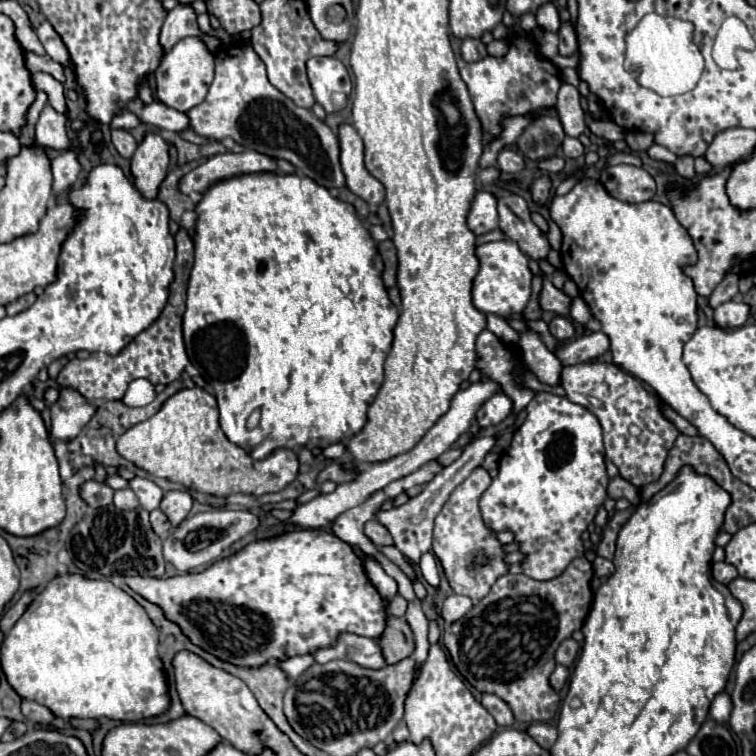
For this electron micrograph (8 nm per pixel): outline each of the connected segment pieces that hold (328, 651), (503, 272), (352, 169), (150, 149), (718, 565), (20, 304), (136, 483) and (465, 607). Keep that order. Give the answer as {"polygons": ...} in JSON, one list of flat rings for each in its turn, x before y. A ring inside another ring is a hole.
{"polygons":[[[342,634,334,648,324,648,322,652,316,652,314,660,318,664,326,664,330,660,346,660,370,670,380,670,386,666,380,644,376,640,354,634]],[[512,240,488,242,488,244,482,244,476,248,476,258,480,262,480,270,472,284,474,308,480,312,502,316,502,318,522,312,530,300,532,272,528,268,528,258,526,258,526,254,520,252,518,244,514,244]],[[340,126,340,162,350,192,376,208,384,202,384,186,364,166,364,142,352,126]],[[148,134,140,142,138,150,132,156,130,172,134,176,136,190,144,198,154,200,168,172,168,144,162,136]],[[714,562,712,564,712,574,720,584,730,584,730,580,734,580,738,576,736,568,728,562]],[[30,292,30,294,26,294,26,296,22,296,22,298,18,298,18,300,10,302,10,304,6,304,6,312,8,312,8,316,14,316,14,314,26,310,30,304,34,304,34,300,36,300,36,294]],[[136,476,134,480,130,480,130,488,132,488,134,494,138,496,140,506,142,506,144,510,148,510,148,512,156,510,156,508,160,506,162,498,164,498,162,488,156,486,156,484,154,484,152,480,148,480,148,478,138,478,138,476]],[[452,594,444,600,442,604,442,618,446,624,452,624,456,620,460,620,468,610,472,608,472,600,460,594]]]}

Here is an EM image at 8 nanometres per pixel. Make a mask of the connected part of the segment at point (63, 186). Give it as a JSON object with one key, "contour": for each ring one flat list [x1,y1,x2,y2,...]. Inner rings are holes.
{"contour":[[62,152,58,158,50,162,50,168,52,168,52,192,54,194,68,192,72,186,76,186,78,174,82,172,74,152]]}

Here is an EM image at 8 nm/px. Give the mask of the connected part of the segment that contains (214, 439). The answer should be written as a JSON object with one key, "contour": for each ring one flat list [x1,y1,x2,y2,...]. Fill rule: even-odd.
{"contour":[[186,388,170,396,162,408,142,424,128,428,116,442,116,450,122,458,146,470,152,476,180,482,186,488,202,494,226,498,230,494,254,494,280,492,296,476,300,462,288,448,276,450,266,460,252,460,242,448,234,446,218,424,218,404,212,394,202,388],[258,476,258,478,244,478]]}

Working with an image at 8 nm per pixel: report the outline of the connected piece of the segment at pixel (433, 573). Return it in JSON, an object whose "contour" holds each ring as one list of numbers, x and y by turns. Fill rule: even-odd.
{"contour":[[432,552,422,554,418,568,420,568,420,572,428,584,432,584,434,588,440,584,440,570,438,570,438,564,436,564,436,558]]}

